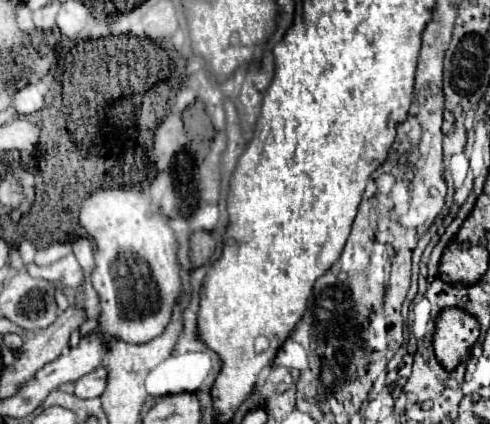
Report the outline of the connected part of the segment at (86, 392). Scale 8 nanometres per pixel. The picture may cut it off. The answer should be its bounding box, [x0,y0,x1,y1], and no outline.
[74,367,106,399]

